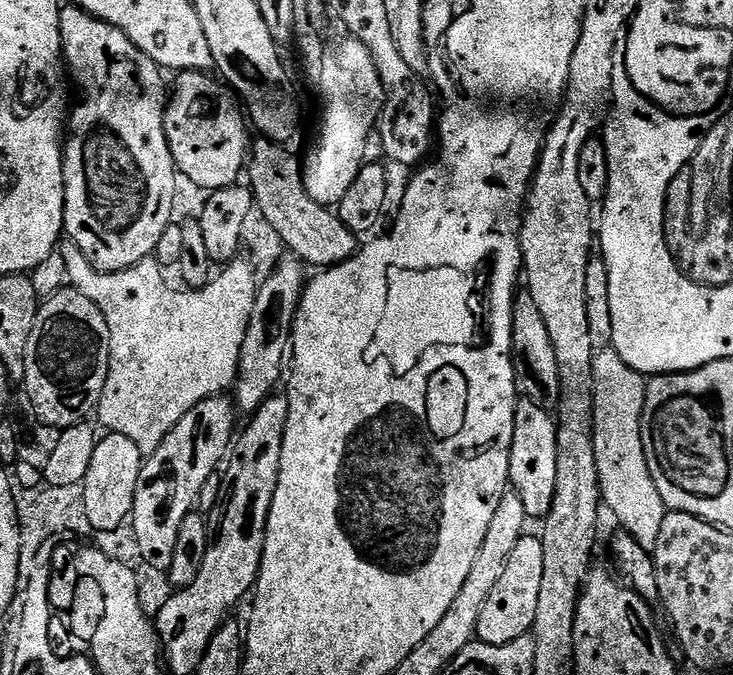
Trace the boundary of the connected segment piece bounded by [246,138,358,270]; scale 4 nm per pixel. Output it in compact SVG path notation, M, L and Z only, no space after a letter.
M265 138L258 140L250 152L246 176L252 179L250 191L255 207L260 214L268 214L265 219L278 230L285 249L296 260L305 265L317 264L317 269L320 270L332 268L355 256L358 251L357 233L344 225L331 207L324 207L307 193L301 161L296 161L283 144L276 144Z

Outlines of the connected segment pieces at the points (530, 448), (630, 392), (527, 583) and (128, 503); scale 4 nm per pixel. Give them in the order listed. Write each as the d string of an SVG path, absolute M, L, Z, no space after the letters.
M517 399L508 479L511 491L516 492L518 498L522 500L528 518L547 517L554 502L557 478L558 438L556 437L556 420L553 413L547 408L538 406L533 400Z
M614 350L608 352L605 356L600 354L593 355L592 358L592 421L594 422L594 450L596 451L596 461L598 462L598 478L600 479L600 495L602 497L602 504L605 509L608 508L616 515L616 520L623 531L628 532L633 536L634 540L638 542L639 546L649 550L655 548L658 542L658 530L662 528L662 518L666 511L666 505L662 494L658 494L658 486L654 486L654 478L650 478L650 466L646 462L646 454L644 453L644 446L646 443L645 433L642 431L642 425L645 423L644 419L644 397L646 395L646 380L641 373L635 372L630 366L626 366L626 362L622 362L622 358Z
M524 534L505 564L502 578L491 590L478 614L476 633L479 643L502 646L533 631L538 614L538 593L542 591L544 541L539 535Z
M117 432L101 435L96 442L96 449L90 461L89 472L82 483L84 506L83 519L96 532L112 532L115 528L125 527L132 515L136 487L140 471L144 468L145 457L126 438Z

